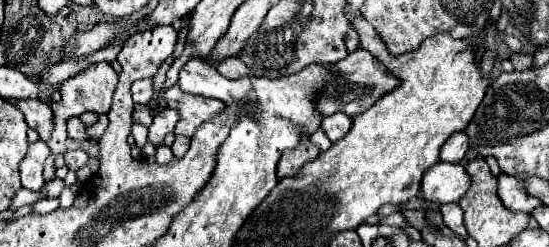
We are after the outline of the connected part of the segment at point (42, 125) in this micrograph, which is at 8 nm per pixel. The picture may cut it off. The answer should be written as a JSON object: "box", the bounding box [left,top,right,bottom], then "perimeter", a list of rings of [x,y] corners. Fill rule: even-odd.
{"box":[16,100,52,142],"perimeter":[[[18,100],[16,108],[24,114],[26,124],[40,134],[40,140],[48,142],[52,134],[52,110],[40,100]]]}

